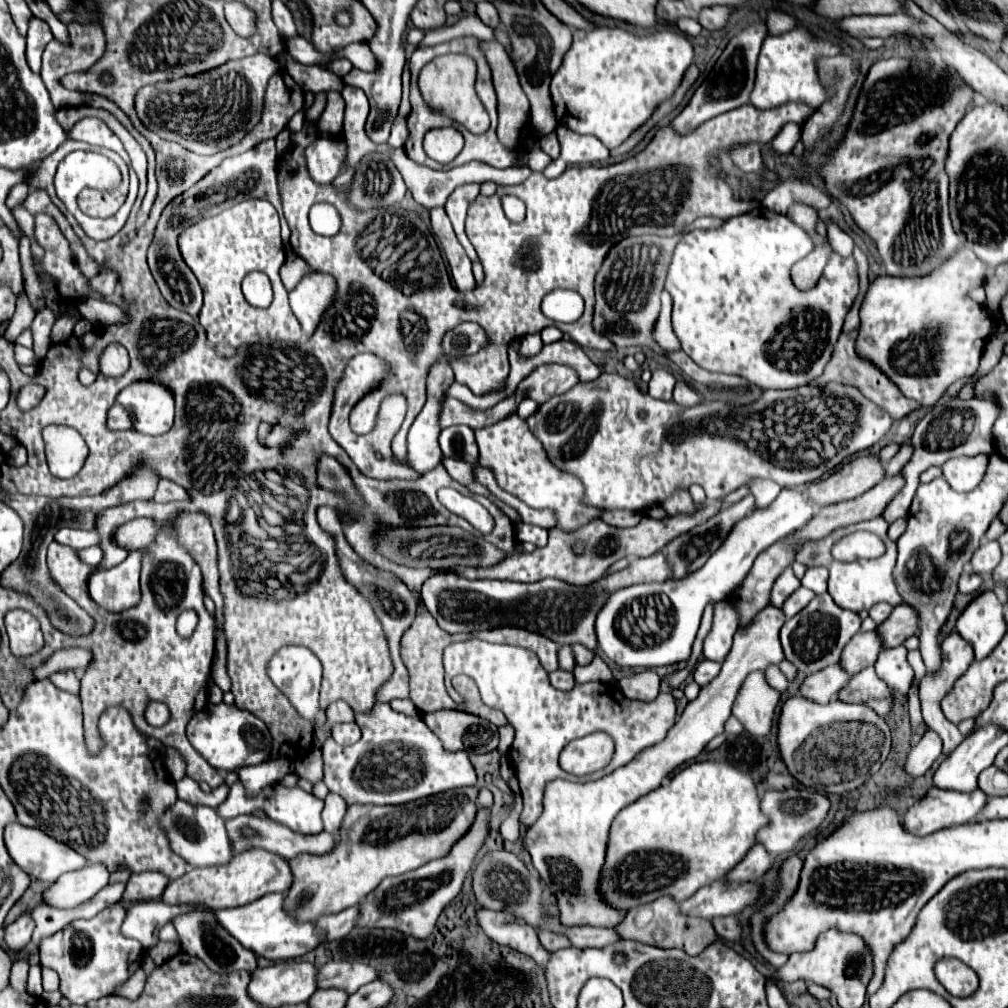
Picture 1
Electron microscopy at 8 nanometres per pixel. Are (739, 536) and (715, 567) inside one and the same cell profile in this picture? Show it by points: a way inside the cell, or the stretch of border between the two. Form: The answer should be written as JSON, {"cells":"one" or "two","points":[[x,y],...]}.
{"cells":"one","points":[[729,552]]}

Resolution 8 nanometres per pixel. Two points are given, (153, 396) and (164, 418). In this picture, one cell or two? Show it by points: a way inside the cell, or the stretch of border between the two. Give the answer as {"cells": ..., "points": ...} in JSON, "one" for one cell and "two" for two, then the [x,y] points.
{"cells":"one","points":[[160,407]]}

